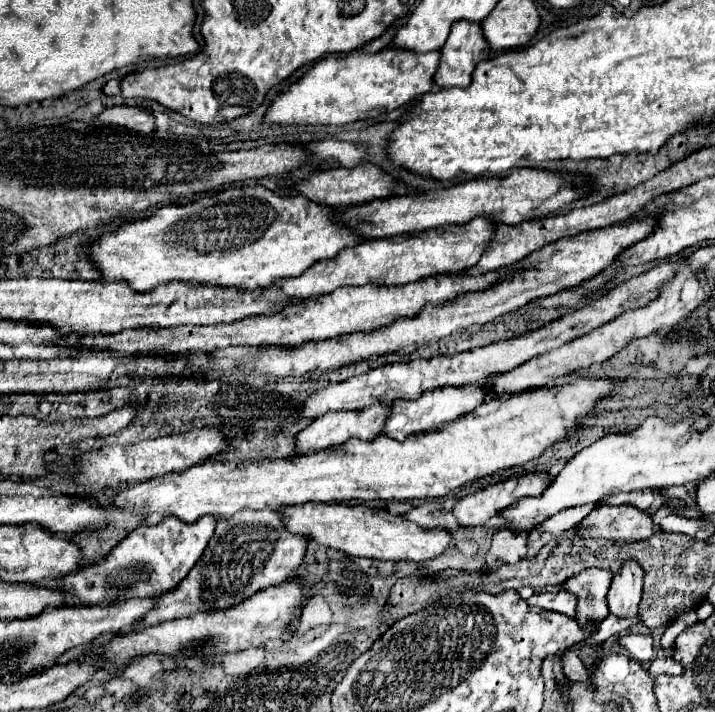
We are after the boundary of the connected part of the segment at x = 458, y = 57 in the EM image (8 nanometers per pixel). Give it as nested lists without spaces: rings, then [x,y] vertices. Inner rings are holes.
[[[456,23],[440,49],[440,65],[434,83],[440,89],[468,87],[474,67],[490,57],[490,47],[478,23]]]

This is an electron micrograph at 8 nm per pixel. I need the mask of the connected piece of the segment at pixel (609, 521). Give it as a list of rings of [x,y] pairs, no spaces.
[[[634,505],[596,507],[578,527],[580,537],[604,537],[612,541],[638,541],[658,533],[654,519]]]

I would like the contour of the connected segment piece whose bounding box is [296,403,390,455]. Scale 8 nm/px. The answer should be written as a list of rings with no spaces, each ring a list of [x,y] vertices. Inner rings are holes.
[[[386,403],[380,405],[372,405],[360,411],[330,411],[322,417],[316,417],[306,429],[302,429],[296,435],[296,453],[304,455],[308,451],[318,451],[318,449],[328,449],[328,447],[336,447],[346,443],[350,437],[358,437],[364,441],[372,441],[374,437],[378,437],[382,433],[384,427],[384,419],[388,417],[390,407]]]

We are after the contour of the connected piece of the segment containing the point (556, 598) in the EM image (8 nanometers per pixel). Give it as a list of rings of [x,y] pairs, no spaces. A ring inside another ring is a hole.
[[[566,591],[560,593],[536,593],[528,599],[528,605],[536,605],[540,609],[548,611],[558,611],[568,617],[576,615],[576,597],[568,595]]]

